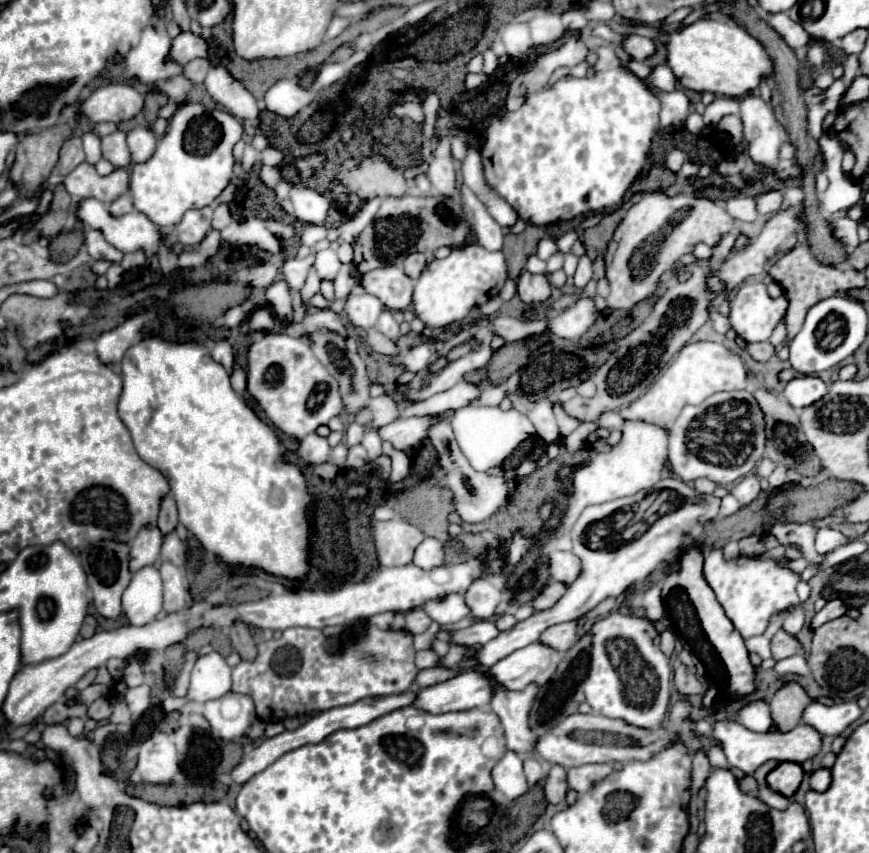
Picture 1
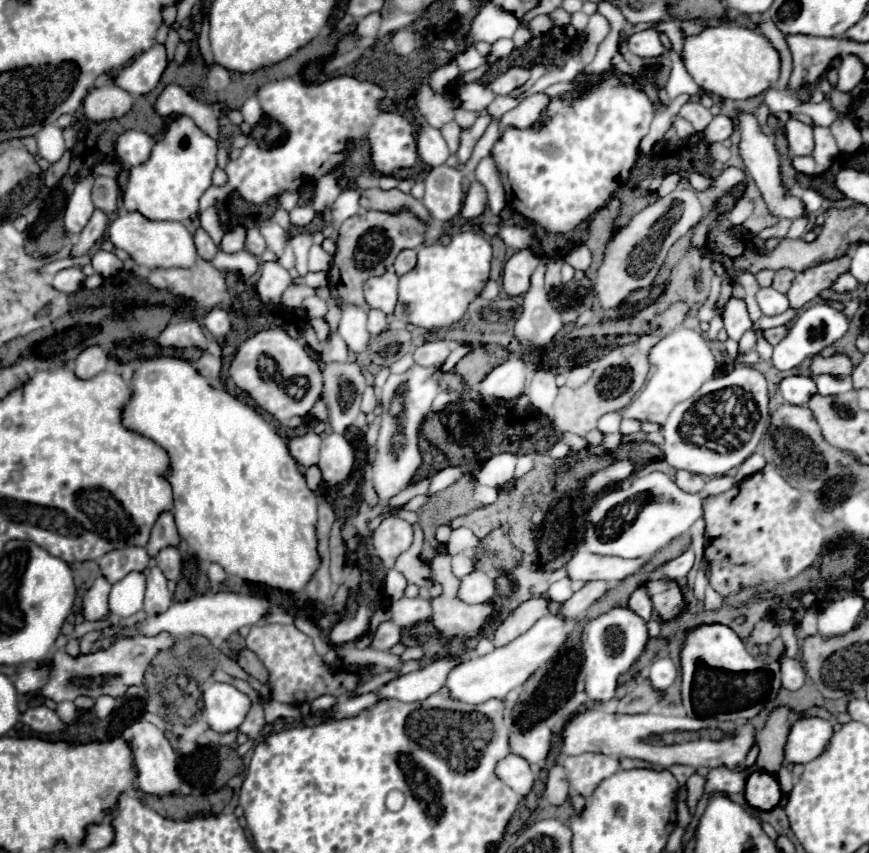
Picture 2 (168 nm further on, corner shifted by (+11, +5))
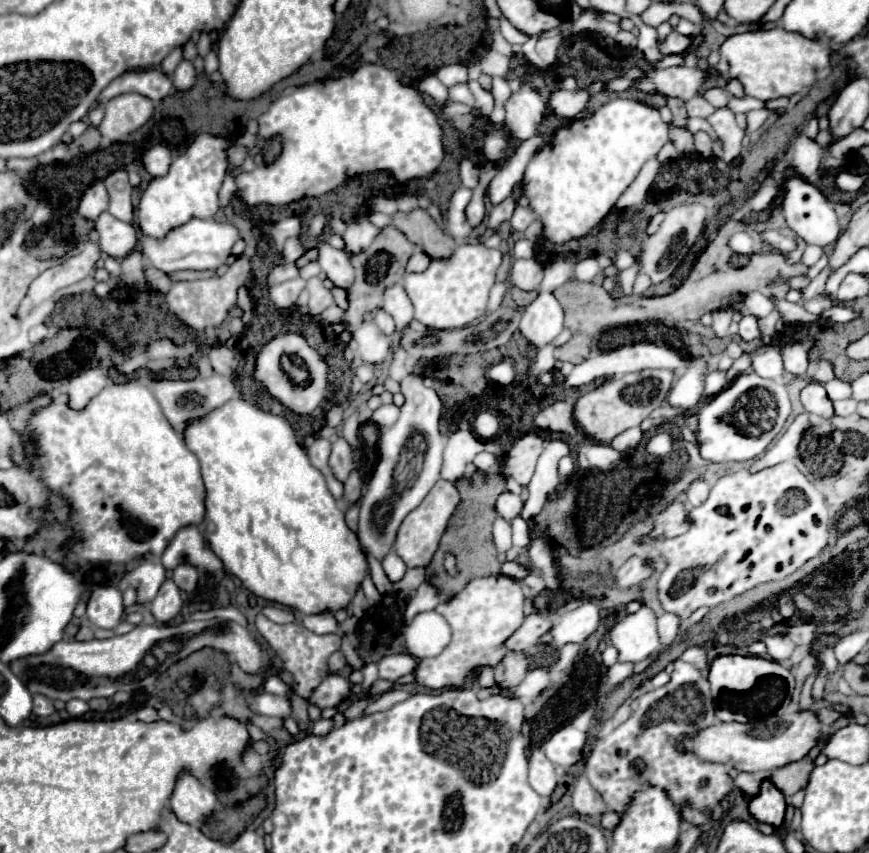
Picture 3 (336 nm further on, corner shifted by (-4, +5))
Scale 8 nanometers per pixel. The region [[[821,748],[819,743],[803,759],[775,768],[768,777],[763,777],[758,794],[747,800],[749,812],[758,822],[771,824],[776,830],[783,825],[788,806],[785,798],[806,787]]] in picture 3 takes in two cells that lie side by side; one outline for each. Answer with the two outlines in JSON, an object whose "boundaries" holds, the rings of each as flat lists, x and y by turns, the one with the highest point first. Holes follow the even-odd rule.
{"boundaries":[[[822,744,815,745,808,754,801,760,790,762,780,768,775,768,769,774,768,778,771,783,775,784,776,788,785,795,790,797,803,789,808,784,810,772,813,771,815,758,821,753]],[[763,777,758,794,747,800,749,812,758,822,771,824,777,830,784,823,788,806,785,798,770,778]]]}

